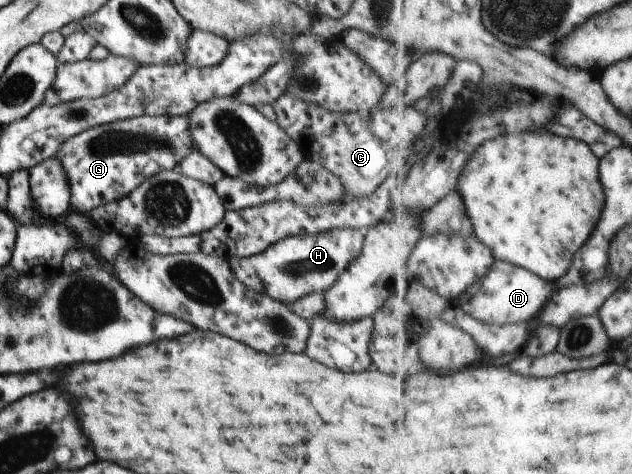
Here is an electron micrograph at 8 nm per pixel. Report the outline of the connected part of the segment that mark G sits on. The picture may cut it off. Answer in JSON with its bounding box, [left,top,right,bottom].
[55,115,194,214]

